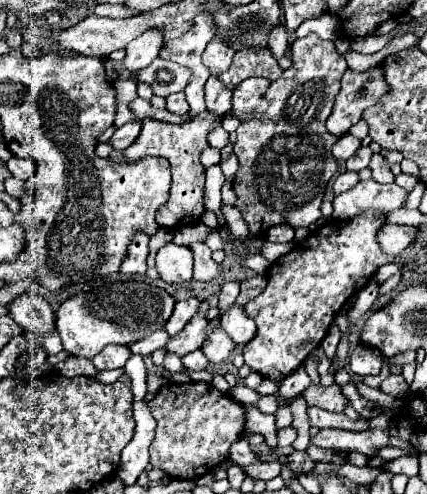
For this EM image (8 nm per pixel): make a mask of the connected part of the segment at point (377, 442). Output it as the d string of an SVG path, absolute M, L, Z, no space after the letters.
M385 414L377 416L373 420L373 426L377 426L377 430L369 432L347 432L325 428L311 438L311 444L339 452L359 452L367 458L373 458L381 448L389 446L389 434L385 434L385 426L389 426L389 416Z

